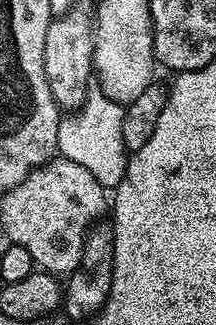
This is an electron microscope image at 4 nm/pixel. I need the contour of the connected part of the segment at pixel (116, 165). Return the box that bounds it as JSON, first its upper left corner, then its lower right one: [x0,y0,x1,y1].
[57,83,129,189]

